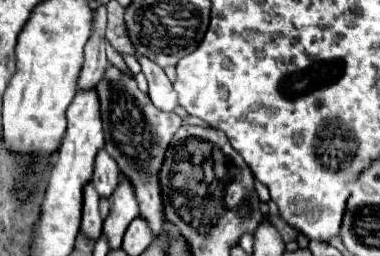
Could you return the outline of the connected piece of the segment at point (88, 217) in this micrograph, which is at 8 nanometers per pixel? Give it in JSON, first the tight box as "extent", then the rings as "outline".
{"extent":[81,183,103,239],"outline":[[[85,183],[83,189],[83,221],[81,221],[81,231],[91,237],[91,239],[99,239],[101,235],[101,225],[103,219],[99,215],[99,195],[95,193],[93,183]]]}

